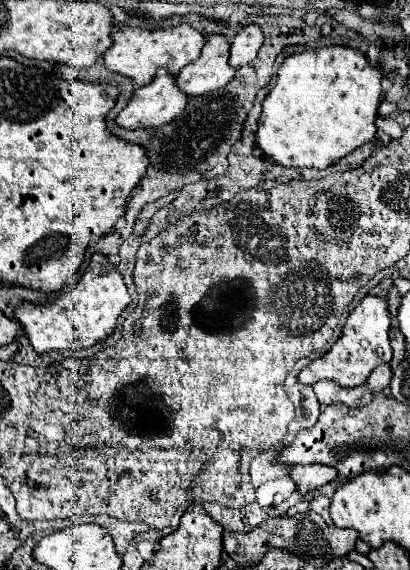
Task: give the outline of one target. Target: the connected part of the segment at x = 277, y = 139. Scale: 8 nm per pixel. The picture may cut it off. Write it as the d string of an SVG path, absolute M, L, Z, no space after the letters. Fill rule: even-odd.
M334 46L304 50L288 56L280 70L276 86L266 94L262 102L262 114L258 118L258 130L254 144L262 150L264 158L286 168L328 168L340 158L350 154L362 144L368 144L376 134L376 118L380 104L380 80L382 72L378 64L372 64L362 52L354 48Z

